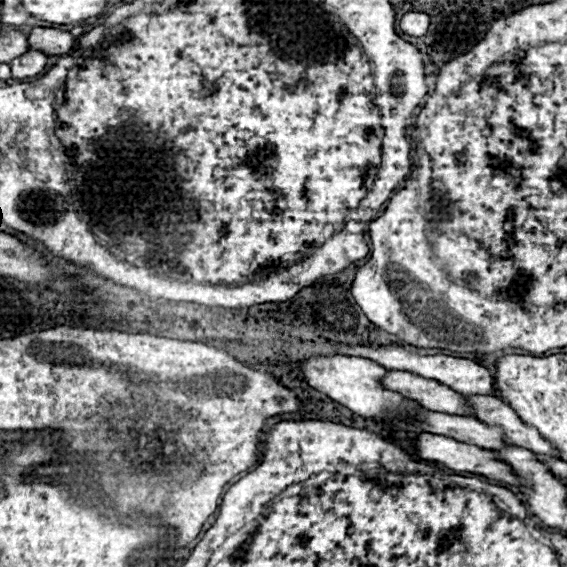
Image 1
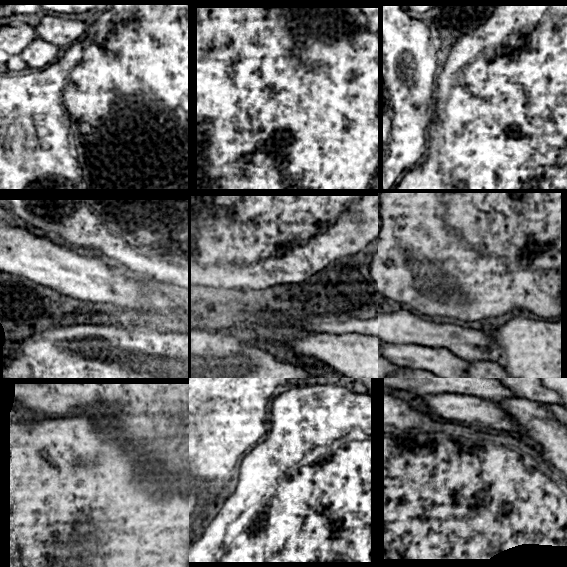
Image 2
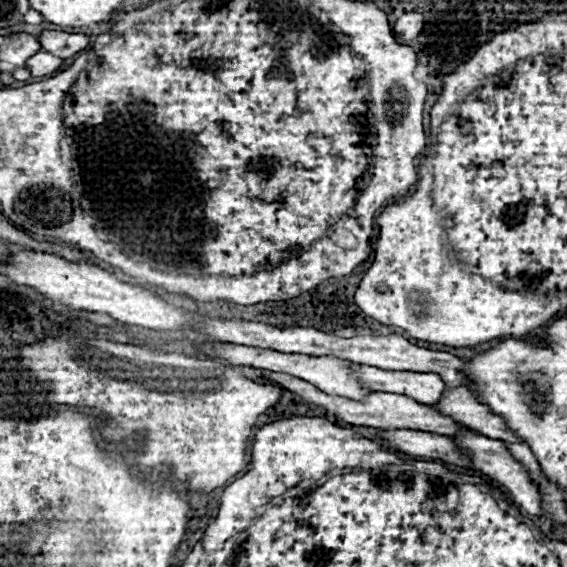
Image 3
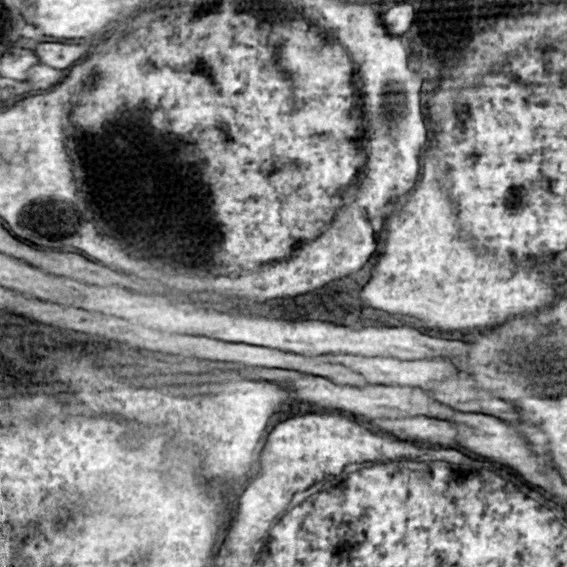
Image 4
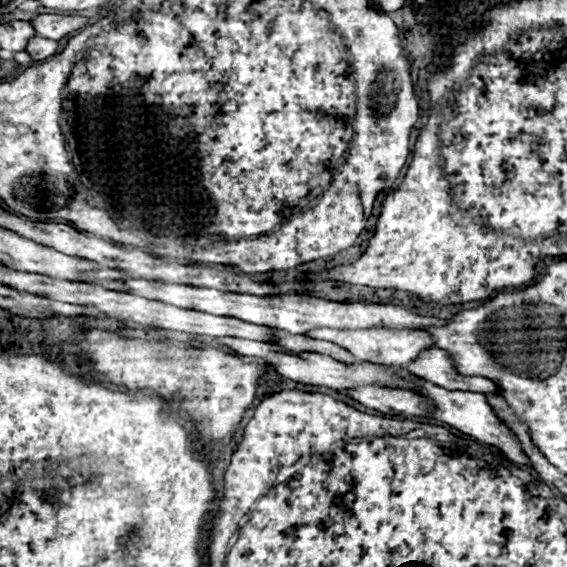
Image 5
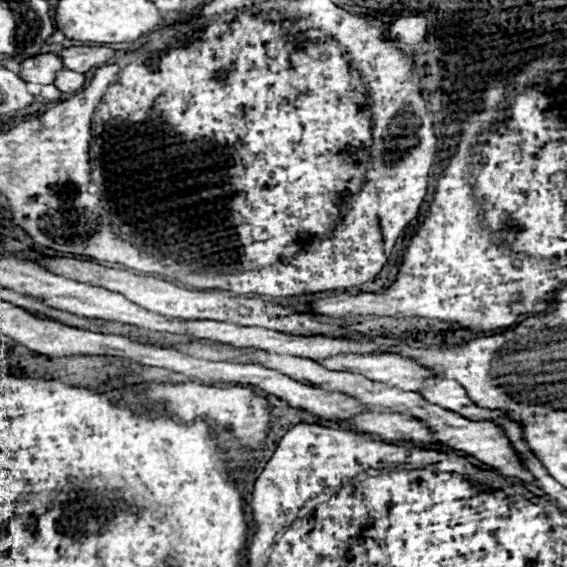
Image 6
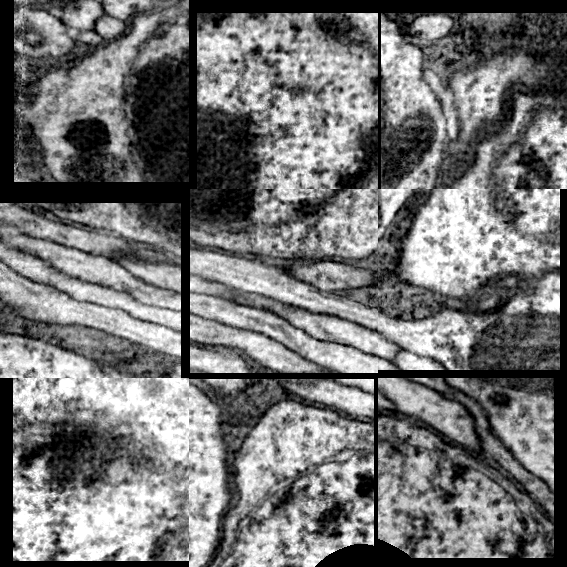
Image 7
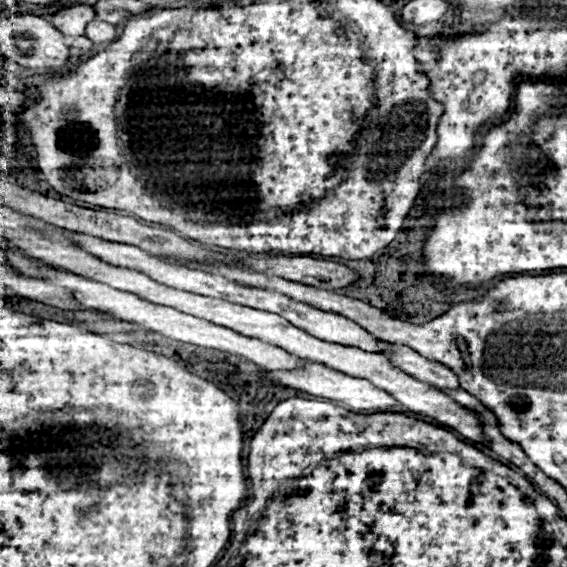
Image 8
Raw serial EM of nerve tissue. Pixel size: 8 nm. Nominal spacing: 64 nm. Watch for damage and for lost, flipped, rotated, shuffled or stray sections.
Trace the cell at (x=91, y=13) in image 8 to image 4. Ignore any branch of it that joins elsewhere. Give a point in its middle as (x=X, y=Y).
(x=15, y=63)

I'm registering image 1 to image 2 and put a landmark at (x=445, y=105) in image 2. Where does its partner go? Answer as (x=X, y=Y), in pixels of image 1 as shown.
(x=433, y=131)

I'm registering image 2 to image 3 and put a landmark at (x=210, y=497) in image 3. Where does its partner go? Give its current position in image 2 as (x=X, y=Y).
(x=226, y=469)

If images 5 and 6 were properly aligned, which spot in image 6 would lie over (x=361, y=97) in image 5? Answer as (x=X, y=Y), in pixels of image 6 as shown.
(x=383, y=129)

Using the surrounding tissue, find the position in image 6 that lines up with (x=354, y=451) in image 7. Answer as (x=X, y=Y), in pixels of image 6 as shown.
(x=375, y=471)

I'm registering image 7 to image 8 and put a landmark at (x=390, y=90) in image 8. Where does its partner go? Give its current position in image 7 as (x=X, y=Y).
(x=391, y=109)

